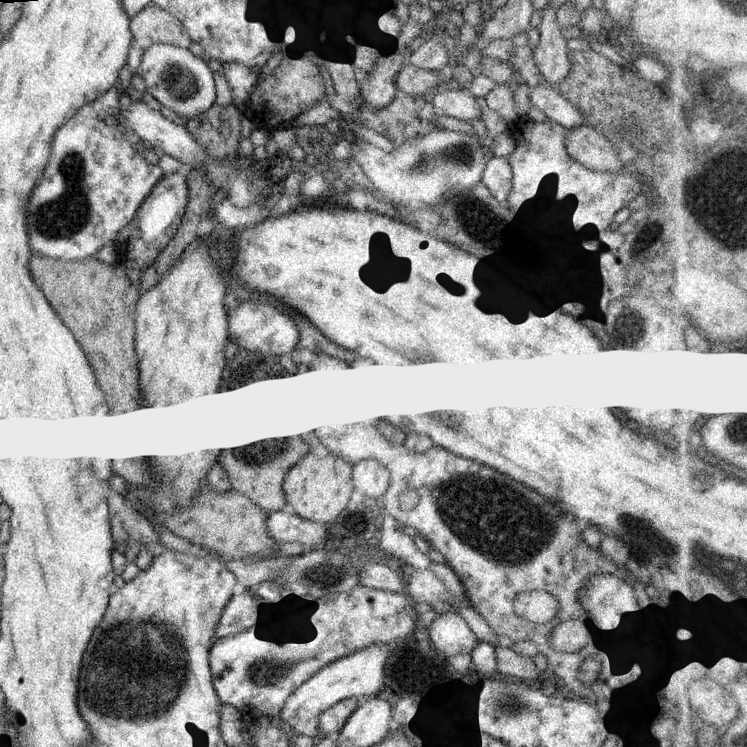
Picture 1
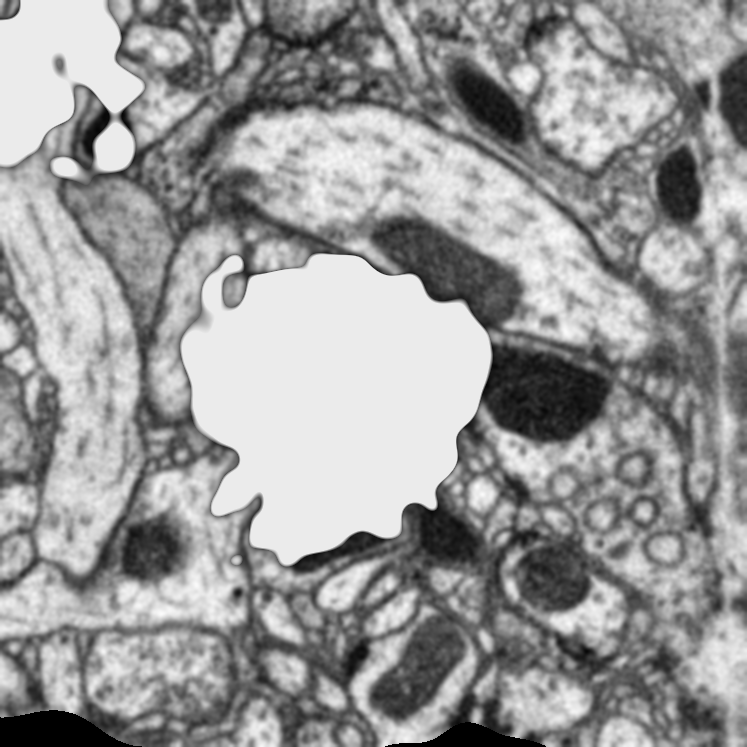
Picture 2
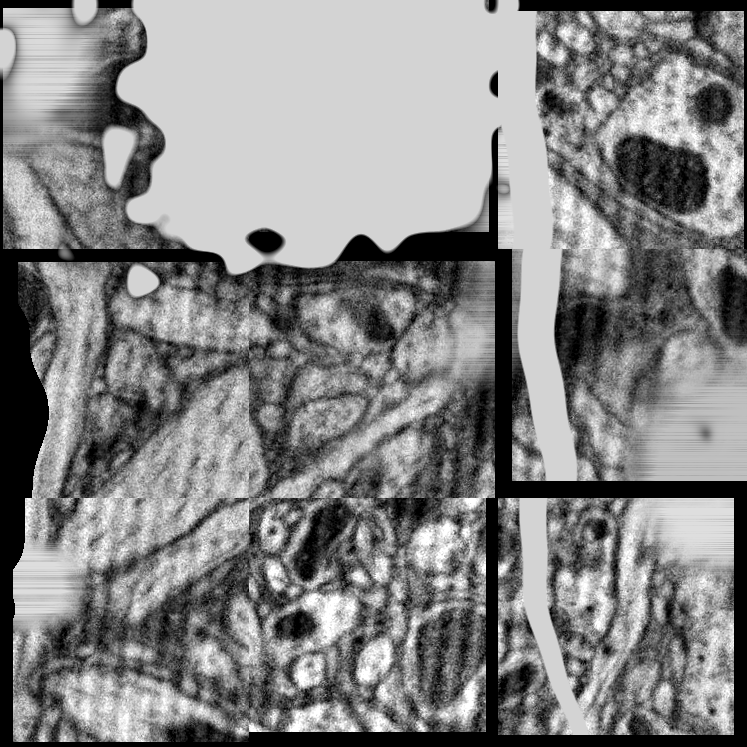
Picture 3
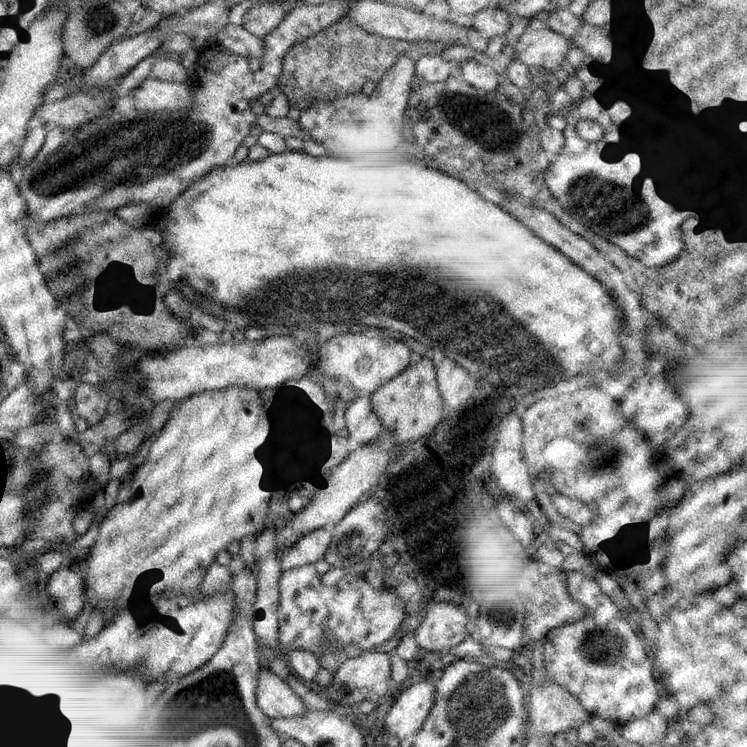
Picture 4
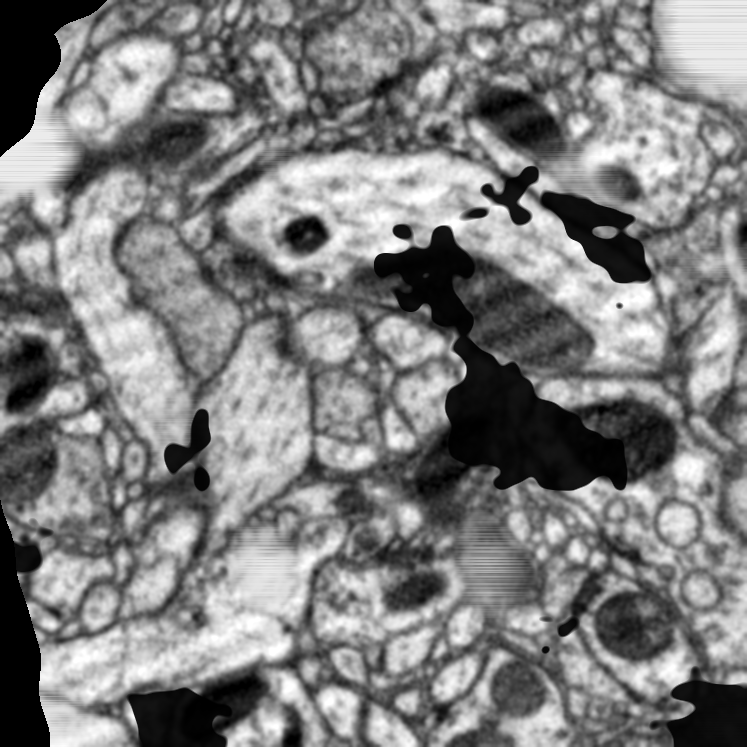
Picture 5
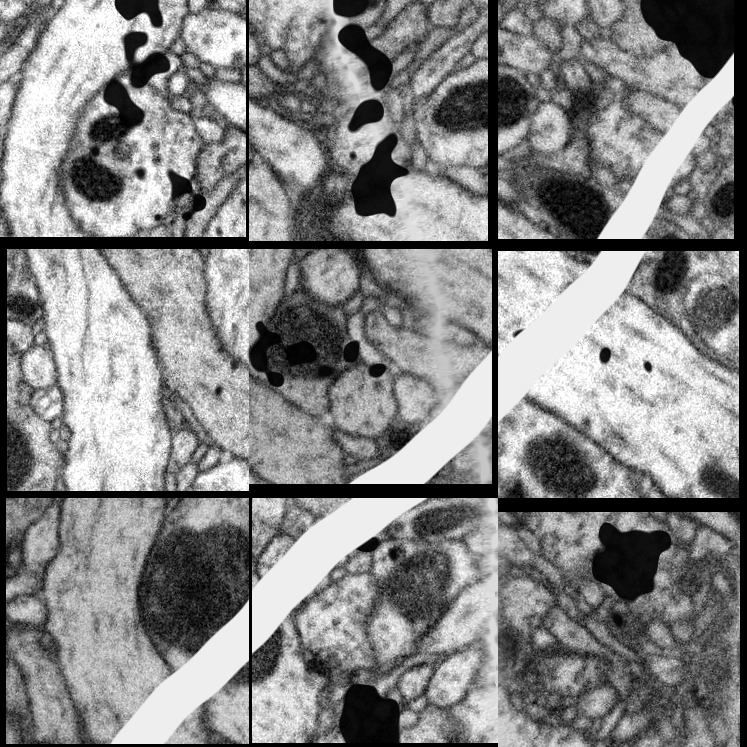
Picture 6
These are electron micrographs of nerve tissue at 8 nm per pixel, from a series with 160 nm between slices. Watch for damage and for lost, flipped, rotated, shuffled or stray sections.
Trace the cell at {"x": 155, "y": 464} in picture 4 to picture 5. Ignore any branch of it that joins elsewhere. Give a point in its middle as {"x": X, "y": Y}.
{"x": 253, "y": 423}

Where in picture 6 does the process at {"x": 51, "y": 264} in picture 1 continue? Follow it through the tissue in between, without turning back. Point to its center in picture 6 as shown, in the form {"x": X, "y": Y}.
{"x": 165, "y": 275}

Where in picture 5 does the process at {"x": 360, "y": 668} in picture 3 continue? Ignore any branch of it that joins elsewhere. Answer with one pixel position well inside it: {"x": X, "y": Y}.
{"x": 451, "y": 683}

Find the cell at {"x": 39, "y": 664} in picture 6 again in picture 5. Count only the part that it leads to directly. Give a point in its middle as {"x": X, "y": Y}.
{"x": 99, "y": 609}

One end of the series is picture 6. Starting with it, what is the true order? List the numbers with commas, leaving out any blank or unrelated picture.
6, 1, 2, 5, 4, 3

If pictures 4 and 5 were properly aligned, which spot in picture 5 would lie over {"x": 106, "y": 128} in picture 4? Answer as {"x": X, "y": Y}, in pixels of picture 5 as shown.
{"x": 120, "y": 121}

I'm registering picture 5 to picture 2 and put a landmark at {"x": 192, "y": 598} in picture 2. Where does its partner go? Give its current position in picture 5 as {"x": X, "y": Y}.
{"x": 275, "y": 658}

